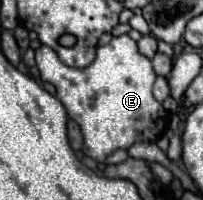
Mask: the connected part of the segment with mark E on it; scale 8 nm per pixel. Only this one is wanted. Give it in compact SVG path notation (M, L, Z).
M128 34L116 36L110 44L100 46L96 60L86 68L62 64L48 46L36 50L36 66L40 78L56 86L58 100L82 130L84 154L96 162L104 162L118 148L130 148L136 140L150 142L160 136L166 122L166 110L152 96L156 74L152 62L138 52L136 42Z

